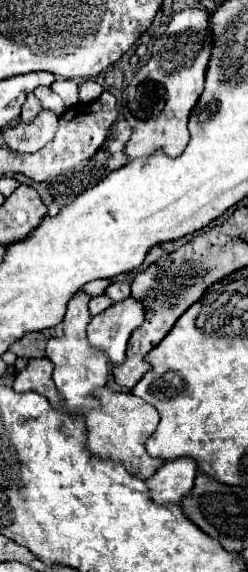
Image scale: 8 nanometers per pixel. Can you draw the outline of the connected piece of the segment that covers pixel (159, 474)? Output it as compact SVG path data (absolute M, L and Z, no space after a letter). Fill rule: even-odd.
M178 459L164 463L146 483L150 489L150 499L156 505L178 503L194 485L196 463L192 459Z

